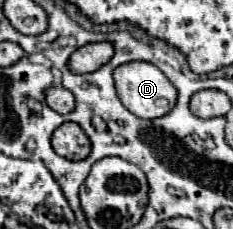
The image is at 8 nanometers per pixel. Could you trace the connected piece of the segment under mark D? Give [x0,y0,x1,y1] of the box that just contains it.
[113,62,177,118]

